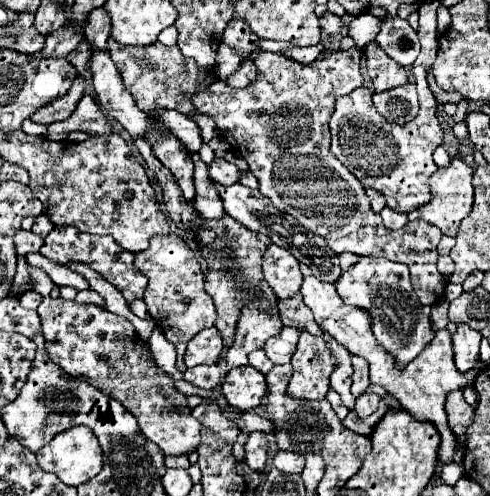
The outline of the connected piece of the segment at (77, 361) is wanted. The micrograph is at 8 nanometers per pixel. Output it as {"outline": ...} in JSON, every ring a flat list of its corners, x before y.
{"outline":[[29,266,29,276,35,282,33,290,43,296,37,312,41,316,45,348,51,360,69,376,119,400,139,420,141,432,155,442,165,456,195,452,199,446,201,422,191,416,185,396,175,388,173,380,159,370,149,344,135,334,133,324,95,304,51,300,49,292,55,286,51,278,35,266]]}

